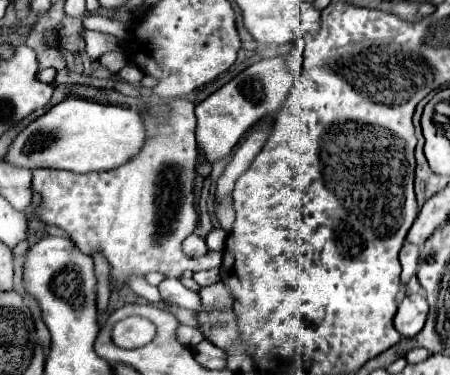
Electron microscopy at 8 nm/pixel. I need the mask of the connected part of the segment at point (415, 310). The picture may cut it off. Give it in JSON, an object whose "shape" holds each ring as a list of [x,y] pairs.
{"shape":[[[411,294],[399,304],[399,310],[395,314],[395,328],[399,330],[399,334],[413,338],[423,330],[427,312],[429,312],[429,306],[425,296]]]}

